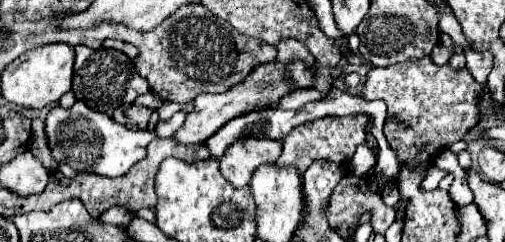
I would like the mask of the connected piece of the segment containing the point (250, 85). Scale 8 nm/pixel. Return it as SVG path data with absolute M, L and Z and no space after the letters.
M285 39L277 45L277 57L271 63L263 63L257 65L257 77L247 77L243 83L237 83L235 87L231 87L227 93L203 93L195 97L195 107L193 111L187 115L183 127L179 131L175 131L173 139L181 145L191 145L191 143L205 143L205 139L209 139L209 135L213 135L215 131L219 131L227 121L231 121L233 117L251 113L251 111L263 111L263 109L277 109L279 101L293 93L293 79L285 77L287 67L295 61L301 59L305 63L305 67L309 71L315 71L315 59L309 57L309 51L305 51L303 43L297 43L295 39Z

